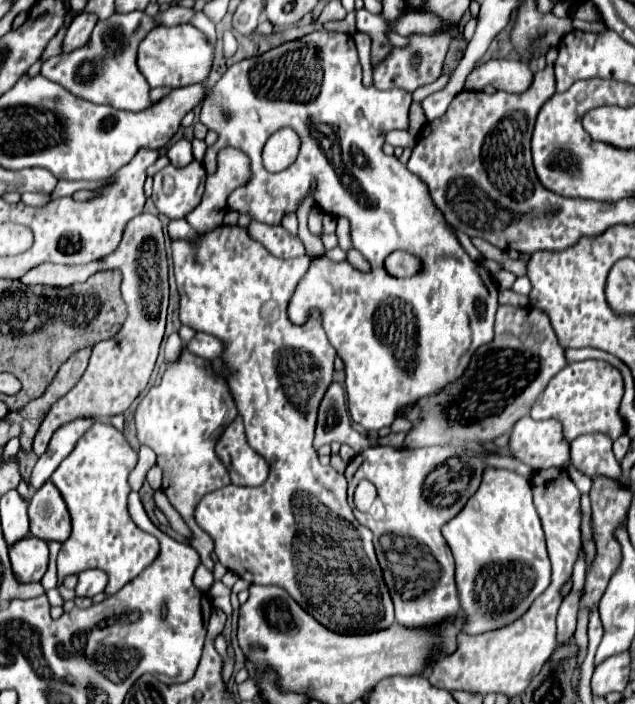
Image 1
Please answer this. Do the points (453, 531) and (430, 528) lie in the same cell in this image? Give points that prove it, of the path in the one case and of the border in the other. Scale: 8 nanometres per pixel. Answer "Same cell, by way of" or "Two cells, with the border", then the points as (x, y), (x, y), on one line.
Two cells, with the border (456, 586), (455, 561), (452, 550), (446, 539), (444, 539), (441, 530), (450, 519), (453, 519), (464, 508), (464, 505), (478, 491), (481, 484)

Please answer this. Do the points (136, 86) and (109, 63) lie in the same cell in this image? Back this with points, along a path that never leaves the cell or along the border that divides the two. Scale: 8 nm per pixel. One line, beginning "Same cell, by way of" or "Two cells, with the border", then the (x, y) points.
Same cell, by way of (122, 77)

